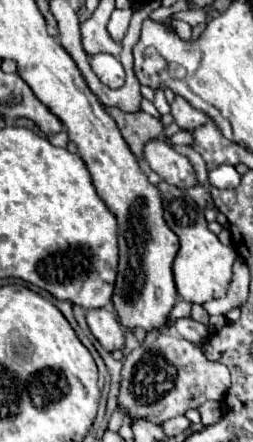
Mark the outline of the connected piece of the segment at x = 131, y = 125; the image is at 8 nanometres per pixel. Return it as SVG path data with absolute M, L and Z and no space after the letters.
M106 107L110 117L114 117L124 141L138 161L144 159L144 145L154 139L166 139L164 125L158 117L152 117L144 111L138 113L122 113L122 109Z

